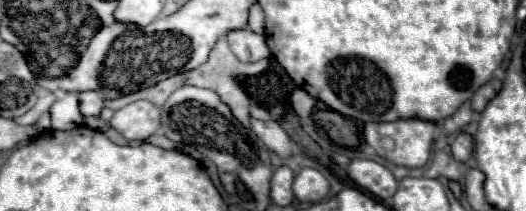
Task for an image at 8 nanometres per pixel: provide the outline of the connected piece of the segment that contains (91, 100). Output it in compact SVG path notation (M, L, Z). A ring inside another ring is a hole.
M84 91L78 95L78 103L84 117L96 117L104 107L104 97L98 91Z

